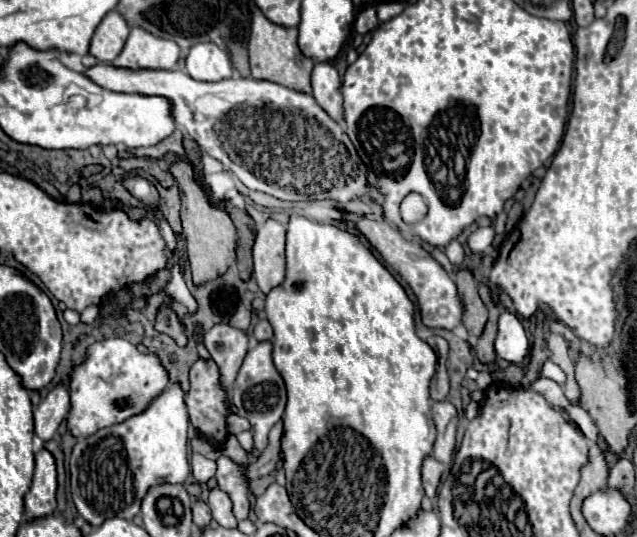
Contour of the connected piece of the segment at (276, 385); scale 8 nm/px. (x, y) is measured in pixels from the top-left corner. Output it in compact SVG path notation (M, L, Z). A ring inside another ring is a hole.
M261 341L259 345L255 345L247 353L247 357L245 357L241 369L239 369L239 375L237 375L237 379L231 387L231 397L233 397L233 403L237 407L237 413L251 423L253 439L255 439L255 455L261 455L263 449L267 447L267 433L283 417L285 403L287 403L285 383L283 383L283 377L279 375L279 371L275 369L275 365L273 365L271 343L269 341Z

